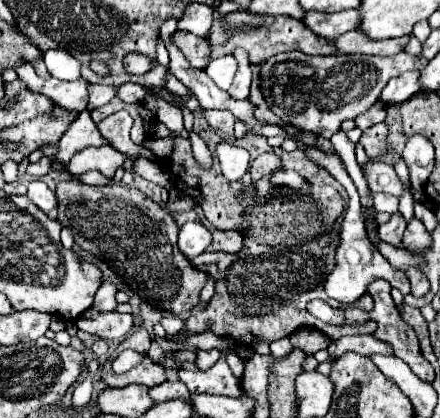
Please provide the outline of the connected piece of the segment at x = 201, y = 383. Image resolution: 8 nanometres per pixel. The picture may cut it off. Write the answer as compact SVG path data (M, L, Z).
M224 356L208 370L186 370L178 368L178 378L188 386L192 394L220 394L220 396L238 396L242 394L240 378L236 378Z

